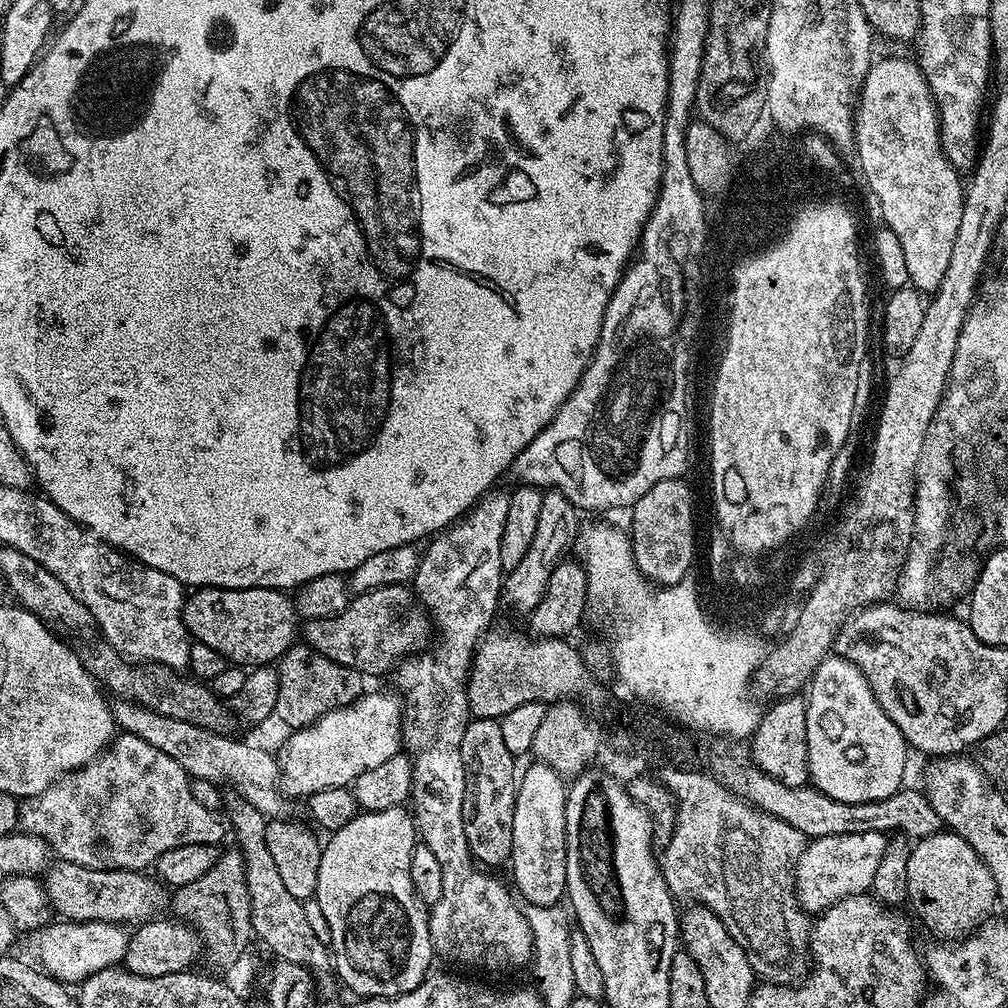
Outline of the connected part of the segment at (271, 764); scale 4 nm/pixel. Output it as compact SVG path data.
M123 698L112 704L112 715L116 717L117 729L142 738L142 742L150 742L150 746L162 750L162 754L174 758L193 781L208 780L216 784L224 782L223 785L240 792L264 817L280 818L285 815L286 796L282 791L280 765L273 753L271 756L266 749L259 748L256 744L235 740L235 735L212 732L197 724L163 716Z

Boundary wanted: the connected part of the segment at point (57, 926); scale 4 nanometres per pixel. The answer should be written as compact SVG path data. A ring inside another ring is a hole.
M107 920L88 923L53 921L43 928L32 931L29 927L15 926L10 932L10 952L18 960L31 961L32 951L38 955L37 963L57 981L67 985L85 983L98 970L117 967L124 961L129 933L119 924Z

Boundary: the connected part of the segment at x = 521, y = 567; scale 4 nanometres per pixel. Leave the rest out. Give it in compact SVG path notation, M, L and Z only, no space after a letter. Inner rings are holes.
M548 490L544 492L542 498L542 510L538 517L538 530L534 533L534 542L530 542L530 550L526 550L526 555L514 570L507 573L502 585L502 600L505 605L524 614L531 614L542 602L546 594L546 586L550 582L550 574L559 566L560 561L569 555L568 547L573 547L578 536L578 529L582 520L579 520L578 510L572 504L570 498L566 498L560 492Z

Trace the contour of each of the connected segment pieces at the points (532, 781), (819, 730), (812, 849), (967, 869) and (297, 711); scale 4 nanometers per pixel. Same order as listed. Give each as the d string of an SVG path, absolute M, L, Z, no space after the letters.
M532 762L528 769L523 769L516 790L516 805L514 806L514 842L512 843L511 883L516 883L515 891L525 905L557 906L565 899L566 886L566 850L568 835L566 834L566 802L568 801L569 785L565 777L558 775L548 764Z
M828 654L821 661L815 672L810 677L810 683L807 685L806 691L806 750L808 751L808 774L810 777L811 787L816 788L822 794L826 794L830 798L838 798L838 802L870 802L871 800L885 800L900 791L905 783L904 771L906 765L900 760L900 743L904 741L902 730L898 730L898 726L894 726L892 719L886 714L886 710L882 710L882 706L878 706L878 698L874 698L874 690L872 684L866 682L866 678L862 674L862 670L858 670L858 666L854 666L854 662L850 662L844 657L835 654Z
M882 832L834 834L830 838L808 840L794 869L796 897L801 908L809 914L819 914L842 898L865 895L872 887L888 842L889 837Z
M941 830L924 840L916 840L910 847L910 858L906 862L906 878L908 879L907 903L912 904L914 911L920 915L922 923L926 924L930 931L937 932L937 937L945 941L958 940L971 936L985 920L993 915L997 907L996 883L994 874L990 874L990 866L962 838L951 830Z
M300 642L288 649L278 661L278 700L275 711L275 719L289 724L289 729L304 728L307 724L313 724L321 720L326 714L330 714L335 708L344 708L359 700L366 691L365 677L361 673L352 676L355 668L349 668L341 664L336 668L338 662L318 654L307 644Z

